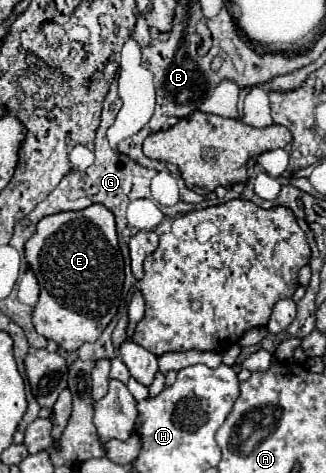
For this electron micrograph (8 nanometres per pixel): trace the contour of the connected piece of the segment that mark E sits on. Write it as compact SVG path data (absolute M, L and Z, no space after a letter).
M92 204L84 210L78 210L78 212L60 212L60 214L52 214L52 216L46 216L38 222L36 226L36 234L26 242L26 260L30 264L30 268L34 270L36 278L38 278L38 284L40 284L40 300L34 308L34 316L32 316L32 322L34 322L34 328L38 334L42 334L44 338L48 340L54 340L62 350L78 350L84 342L96 342L100 338L100 334L104 332L104 328L108 326L108 322L114 318L114 314L117 314L119 306L121 305L123 284L124 284L124 260L122 260L122 254L120 254L120 248L118 248L118 240L116 240L116 226L114 226L114 216L108 208L104 208L102 204Z

